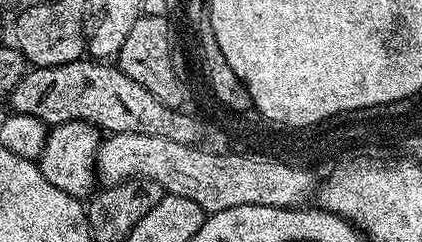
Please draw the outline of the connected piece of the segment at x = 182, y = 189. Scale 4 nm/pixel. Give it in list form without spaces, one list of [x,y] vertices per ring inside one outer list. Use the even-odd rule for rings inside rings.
[[[117,133],[108,134],[97,149],[95,158],[95,177],[100,188],[116,187],[118,183],[130,183],[144,179],[161,185],[168,195],[189,197],[196,205],[201,205],[204,213],[214,213],[221,209],[237,209],[237,205],[269,205],[270,207],[298,208],[307,198],[317,191],[316,172],[306,167],[294,167],[283,163],[277,158],[267,155],[246,153],[235,155],[224,153],[218,155],[215,151],[199,151],[198,146],[177,145],[177,141],[169,141],[169,137],[150,135],[149,133]]]

